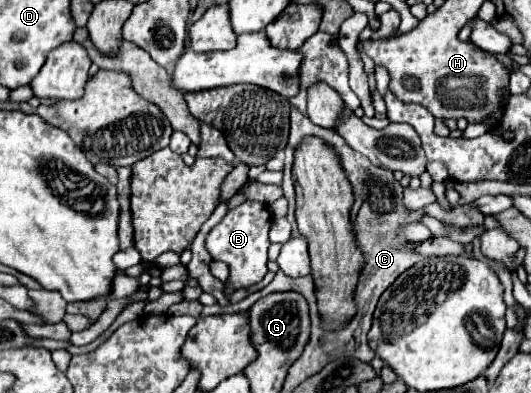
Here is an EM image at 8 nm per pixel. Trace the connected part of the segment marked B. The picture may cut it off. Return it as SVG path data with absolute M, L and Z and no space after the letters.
M246 200L240 206L228 210L228 214L222 218L222 222L216 224L208 232L204 244L206 244L206 250L210 252L212 260L226 262L230 268L228 280L224 282L224 296L226 298L230 298L230 294L234 290L248 288L266 276L266 272L268 272L266 252L270 246L270 240L268 240L270 224L272 224L272 218L270 218L268 206L262 206L260 202Z

